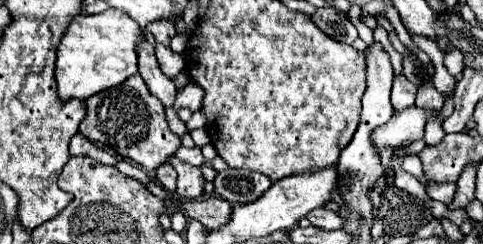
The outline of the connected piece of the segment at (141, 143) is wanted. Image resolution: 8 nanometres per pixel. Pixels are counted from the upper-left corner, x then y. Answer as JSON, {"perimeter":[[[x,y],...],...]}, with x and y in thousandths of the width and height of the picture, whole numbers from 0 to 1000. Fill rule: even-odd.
{"perimeter":[[[288,303],[263,320],[251,352],[234,352],[234,369],[217,369],[217,385],[184,402],[176,426],[180,475],[168,500],[164,541],[180,574],[222,598],[246,639],[275,656],[304,705],[317,705],[321,689],[342,672],[375,598],[375,566],[358,549],[346,516],[342,443],[333,410],[308,377]]]}

